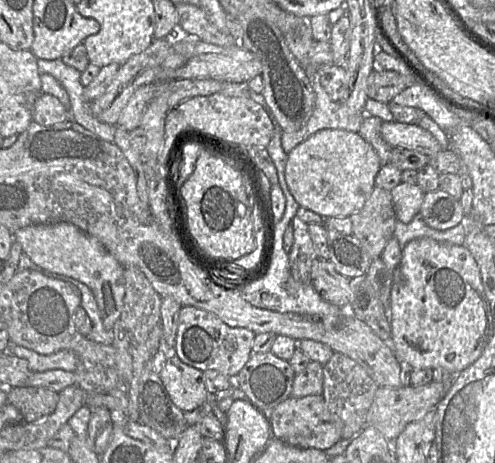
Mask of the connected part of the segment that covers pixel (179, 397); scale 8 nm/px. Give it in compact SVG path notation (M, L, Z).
M176 355L167 358L159 377L182 412L199 409L212 397L206 389L203 371L185 364Z

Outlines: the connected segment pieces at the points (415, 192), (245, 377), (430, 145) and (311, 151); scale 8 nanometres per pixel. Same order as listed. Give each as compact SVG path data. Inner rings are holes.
M402 182L390 192L397 220L410 223L419 214L425 192L418 185Z
M272 352L252 353L247 363L235 376L234 383L244 392L247 399L259 409L275 408L292 394L293 381L296 372L286 360Z
M383 121L381 136L391 147L402 147L432 156L443 148L427 130L418 124L405 124L398 121Z
M326 128L287 154L285 181L299 206L323 218L350 217L364 206L375 188L375 177L382 165L377 152L358 133Z

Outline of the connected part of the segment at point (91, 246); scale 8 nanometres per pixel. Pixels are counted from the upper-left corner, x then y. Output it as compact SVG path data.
M56 222L20 228L15 231L14 239L36 265L50 272L72 277L88 286L94 294L104 328L112 330L123 309L124 267L96 238L72 223Z

